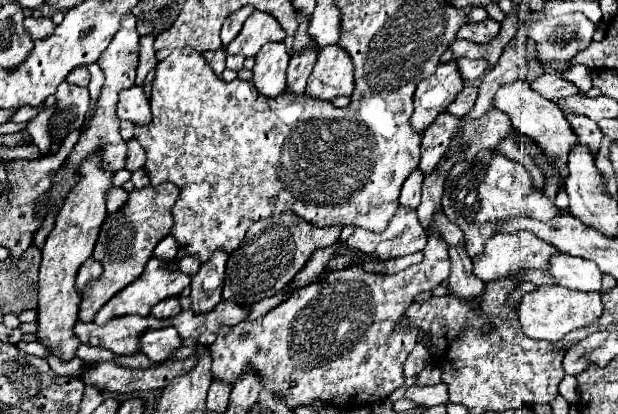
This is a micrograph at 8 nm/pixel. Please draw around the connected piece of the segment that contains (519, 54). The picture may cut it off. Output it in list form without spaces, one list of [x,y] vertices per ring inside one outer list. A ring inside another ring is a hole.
[[[522,24],[522,28],[518,30],[516,38],[504,48],[498,64],[486,72],[486,76],[482,78],[480,90],[478,90],[478,98],[476,104],[472,108],[472,112],[468,114],[468,118],[478,118],[482,114],[486,114],[492,108],[492,96],[494,92],[512,80],[526,80],[526,28]]]

